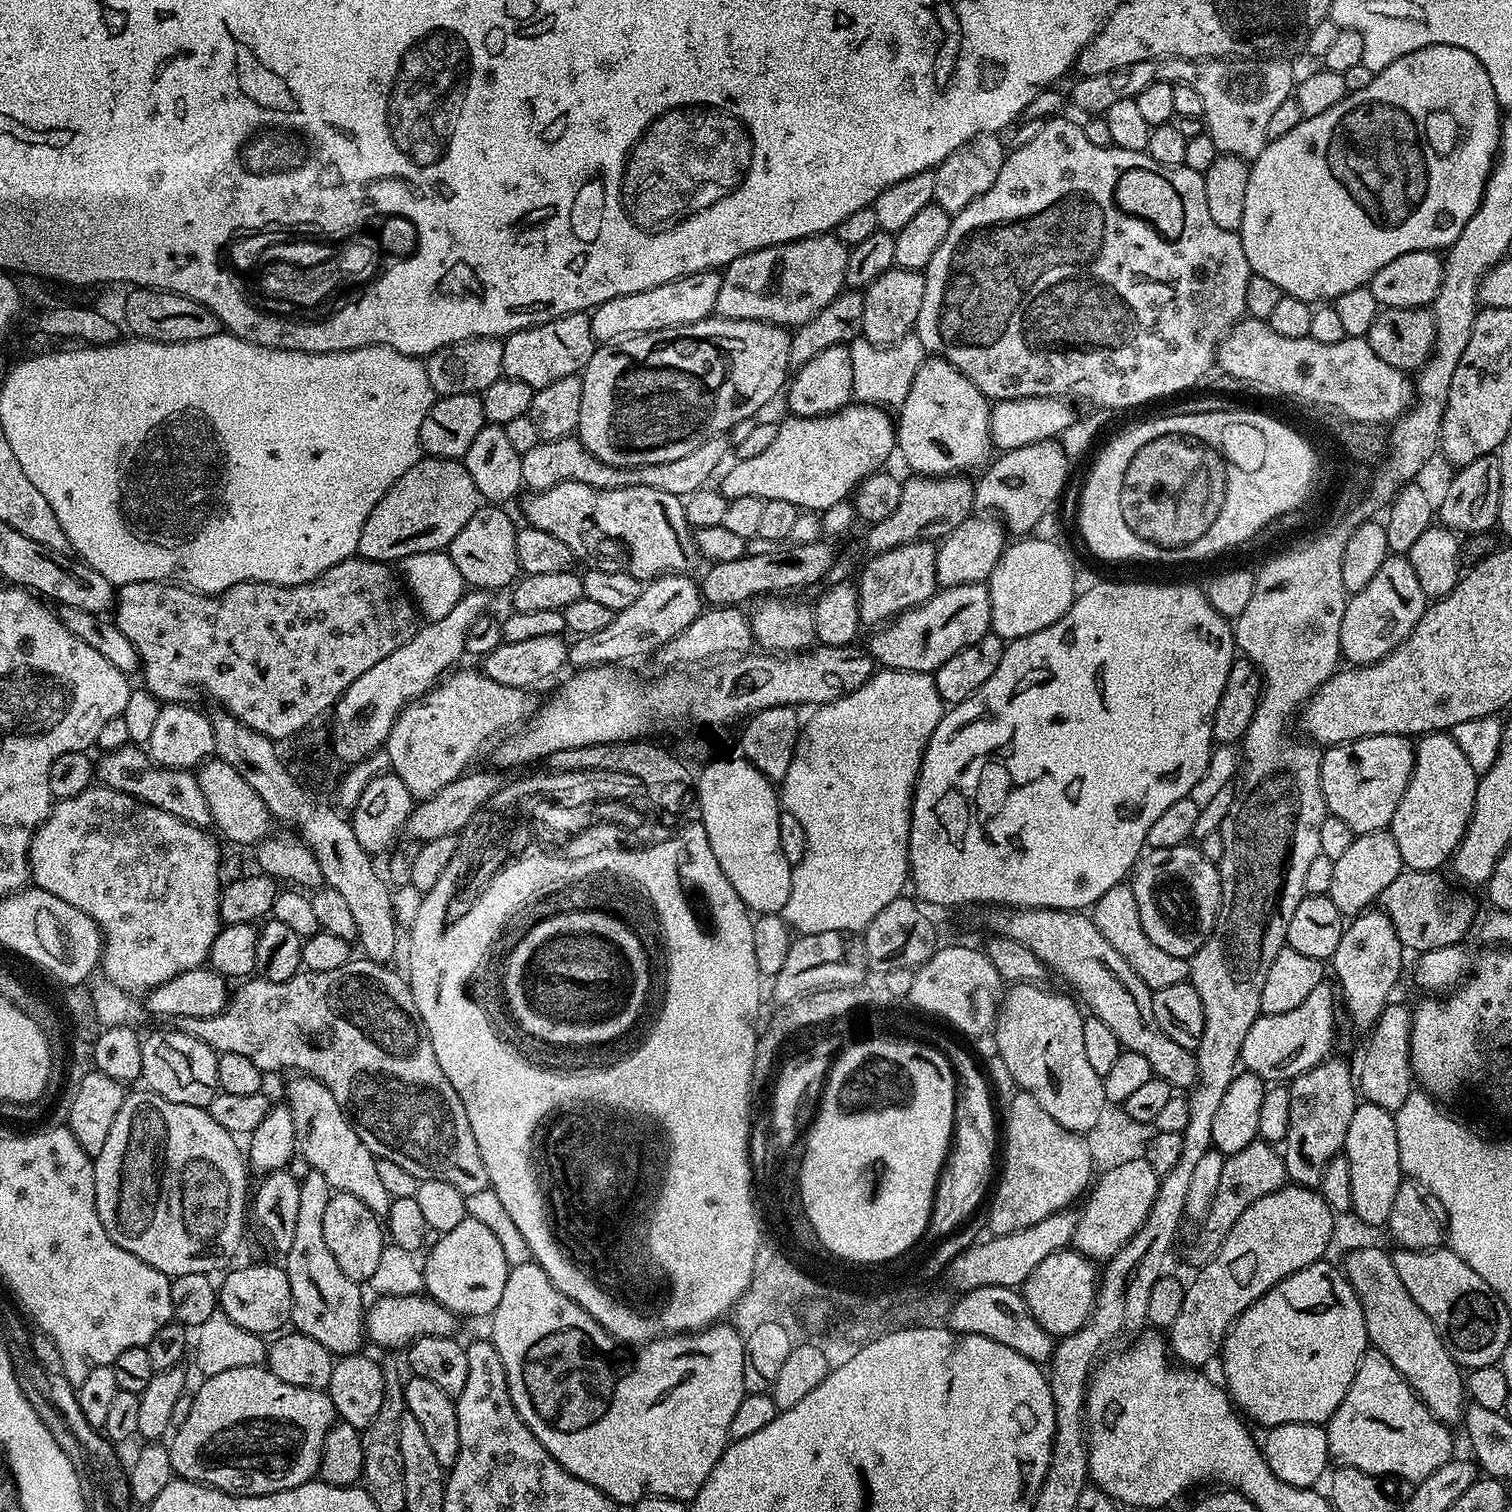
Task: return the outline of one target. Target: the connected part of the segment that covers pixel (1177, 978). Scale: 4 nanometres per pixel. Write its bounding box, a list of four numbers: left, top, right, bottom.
[1090,882,1190,990]

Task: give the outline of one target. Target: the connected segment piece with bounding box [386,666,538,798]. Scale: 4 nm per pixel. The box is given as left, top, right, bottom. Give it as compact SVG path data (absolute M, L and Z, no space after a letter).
M457 667L436 687L405 704L392 723L386 745L390 768L406 782L406 790L414 798L433 796L442 786L450 786L450 782L473 767L472 759L491 736L519 729L537 710L535 691L502 686L502 682L494 682L479 667L464 667Z

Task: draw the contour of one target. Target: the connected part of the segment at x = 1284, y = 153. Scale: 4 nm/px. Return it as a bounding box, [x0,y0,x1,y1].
[1238,44,1502,302]

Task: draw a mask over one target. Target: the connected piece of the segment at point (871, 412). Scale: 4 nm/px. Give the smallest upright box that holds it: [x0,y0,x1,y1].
[718,402,897,514]

